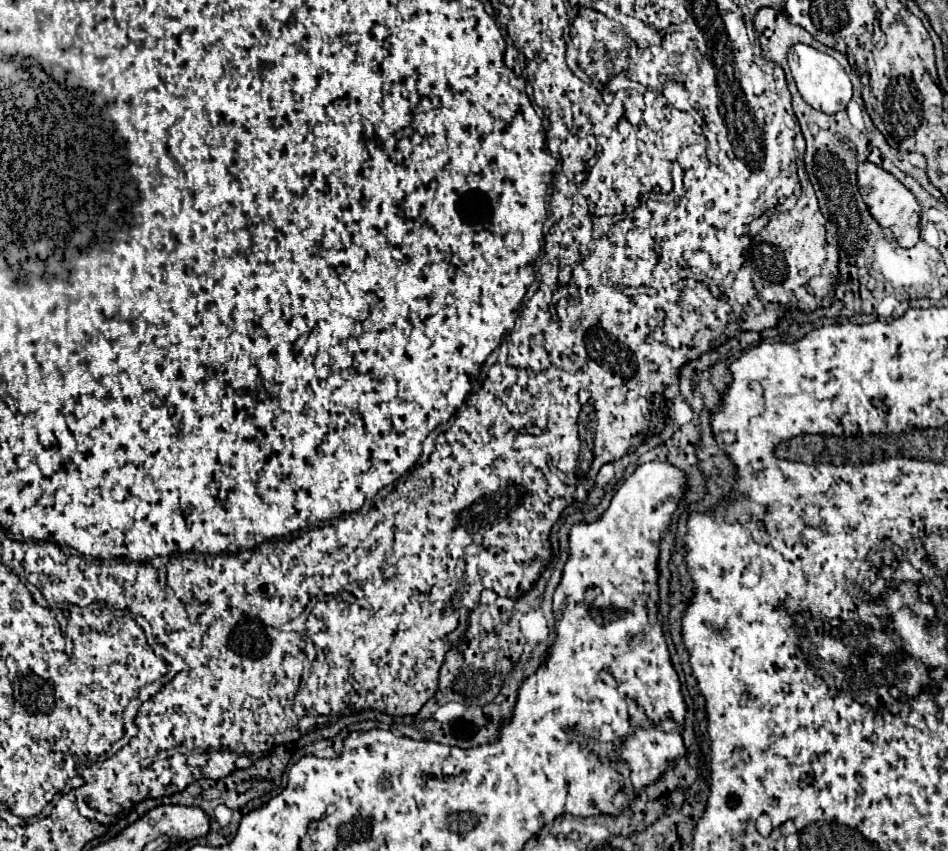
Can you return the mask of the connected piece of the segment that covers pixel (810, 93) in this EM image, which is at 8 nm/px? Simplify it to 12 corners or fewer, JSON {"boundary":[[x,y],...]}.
{"boundary":[[794,45],[788,65],[802,99],[838,113],[852,99],[844,67]]}

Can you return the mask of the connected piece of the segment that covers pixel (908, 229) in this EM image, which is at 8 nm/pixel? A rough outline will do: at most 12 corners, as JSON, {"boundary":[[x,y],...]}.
{"boundary":[[858,165],[860,195],[900,247],[920,239],[920,203],[892,173]]}

